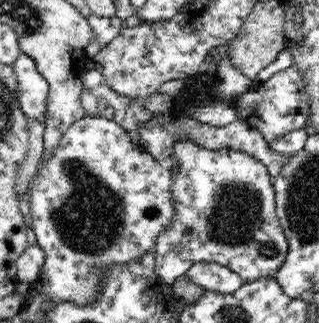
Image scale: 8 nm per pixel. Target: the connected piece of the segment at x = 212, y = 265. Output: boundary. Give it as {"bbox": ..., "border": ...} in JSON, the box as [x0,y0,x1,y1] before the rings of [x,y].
{"bbox":[186,262,244,294],"border":[[[215,262],[195,263],[186,275],[193,284],[219,294],[231,294],[244,283],[236,272]]]}

